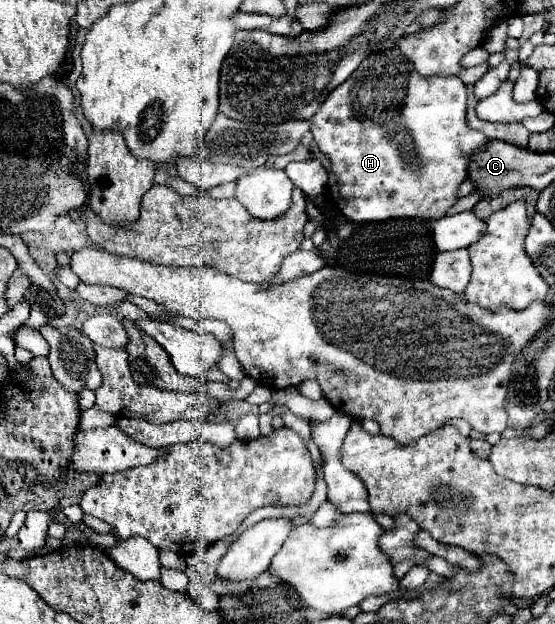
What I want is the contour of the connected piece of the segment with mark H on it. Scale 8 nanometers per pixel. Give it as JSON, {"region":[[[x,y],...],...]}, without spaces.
{"region":[[[391,47],[389,51],[369,55],[357,67],[357,71],[353,71],[353,75],[345,83],[341,83],[335,91],[331,91],[329,99],[325,99],[323,105],[319,107],[317,115],[311,117],[311,121],[313,121],[311,133],[315,137],[315,143],[317,143],[319,151],[325,153],[331,159],[329,195],[335,201],[335,205],[343,211],[343,215],[351,221],[357,221],[357,223],[361,223],[361,221],[403,219],[403,217],[413,217],[413,219],[417,219],[417,217],[419,219],[439,219],[439,217],[443,217],[447,213],[447,209],[457,201],[459,185],[467,179],[469,155],[475,151],[475,147],[481,147],[481,143],[487,141],[487,137],[481,131],[473,131],[467,125],[465,105],[467,105],[467,87],[459,77],[421,77],[421,75],[417,75],[417,71],[409,63],[409,59],[405,59],[405,55],[401,55],[401,51],[397,51],[397,47]]]}

